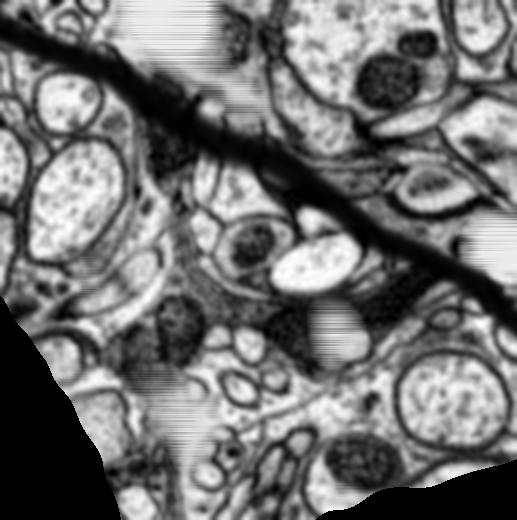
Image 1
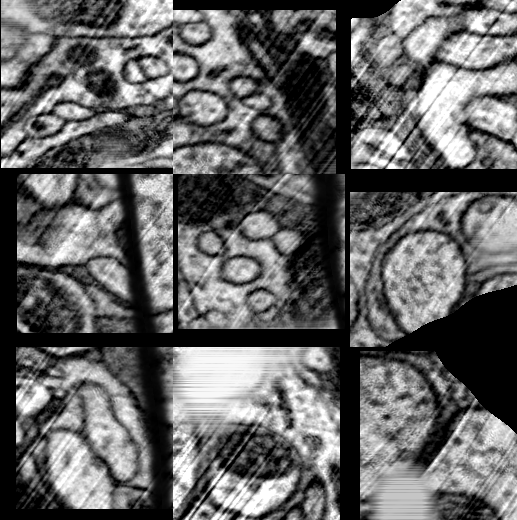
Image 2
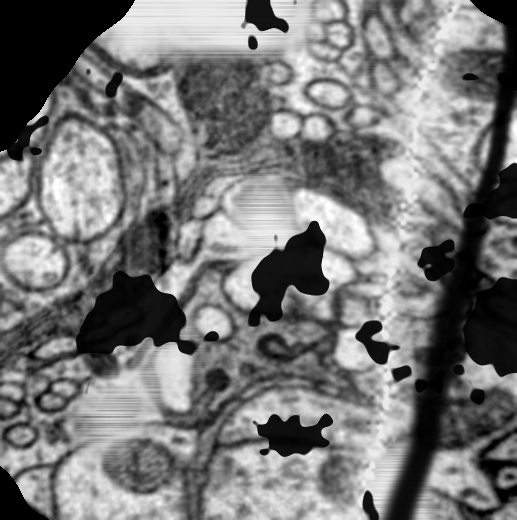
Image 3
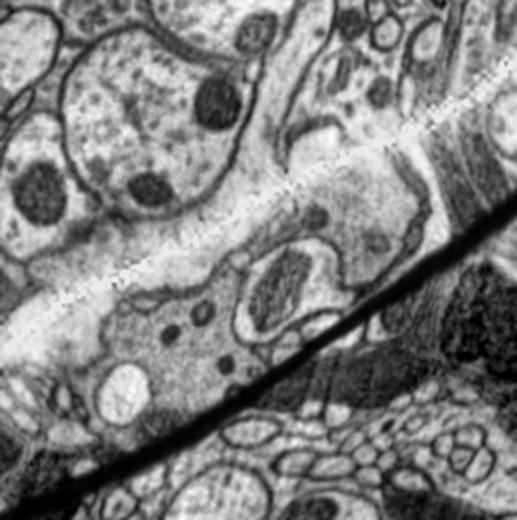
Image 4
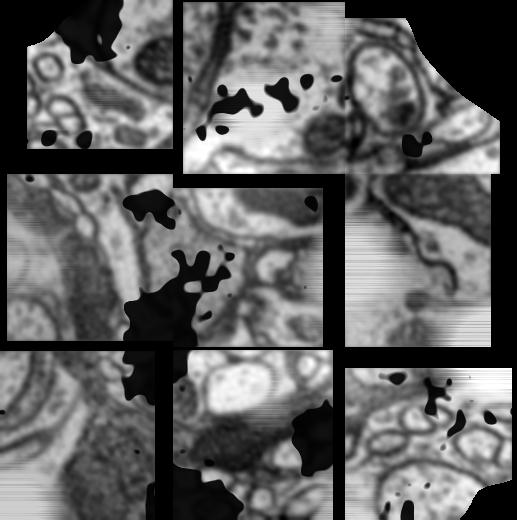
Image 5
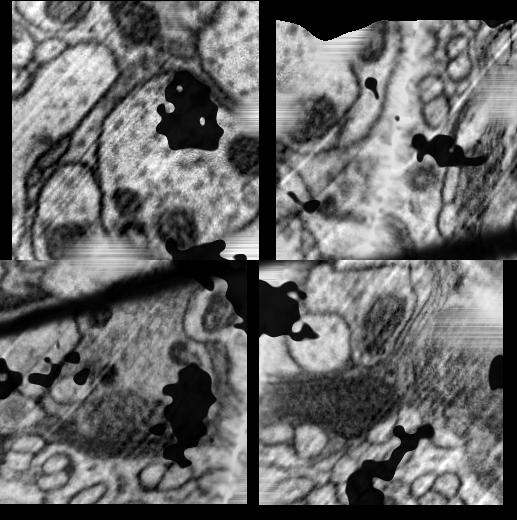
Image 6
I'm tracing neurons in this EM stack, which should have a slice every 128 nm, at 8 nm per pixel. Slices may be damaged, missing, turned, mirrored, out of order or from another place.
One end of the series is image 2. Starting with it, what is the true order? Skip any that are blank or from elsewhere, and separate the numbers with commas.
2, 1, 3, 5, 6, 4

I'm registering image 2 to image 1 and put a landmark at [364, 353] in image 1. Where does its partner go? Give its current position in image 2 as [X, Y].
[307, 368]

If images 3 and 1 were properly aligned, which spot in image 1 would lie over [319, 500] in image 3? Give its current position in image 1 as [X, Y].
[367, 55]

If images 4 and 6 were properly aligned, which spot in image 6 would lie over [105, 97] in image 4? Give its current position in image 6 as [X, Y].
[143, 140]

